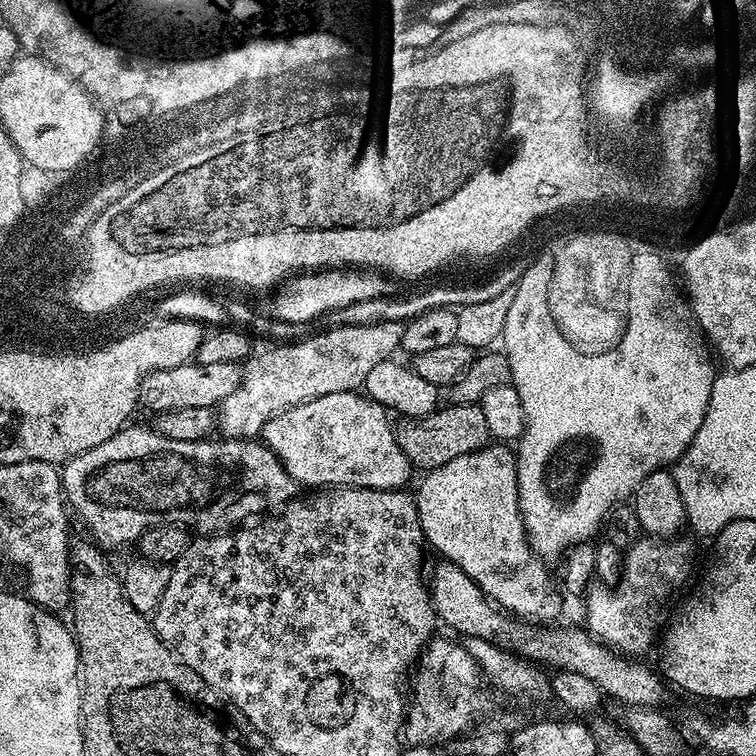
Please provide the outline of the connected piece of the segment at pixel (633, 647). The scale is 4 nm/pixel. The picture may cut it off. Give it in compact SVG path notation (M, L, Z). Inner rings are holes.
M641 538L637 540L631 548L627 549L627 551L624 552L624 568L620 572L614 586L600 586L604 588L596 588L597 586L589 587L586 593L586 599L588 599L588 601L584 604L585 622L583 621L583 623L586 625L586 631L590 633L591 636L595 636L600 643L605 644L613 653L619 654L625 658L643 657L643 652L646 651L655 640L657 643L658 637L661 635L662 629L665 627L666 619L664 620L664 615L668 612L668 603L670 603L671 600L683 590L684 583L686 583L692 576L692 567L696 564L696 548L690 541L684 539L685 538Z

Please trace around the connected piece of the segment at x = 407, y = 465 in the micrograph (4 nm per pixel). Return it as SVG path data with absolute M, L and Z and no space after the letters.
M359 391L326 394L325 397L316 397L312 401L290 406L266 422L262 431L262 442L282 462L282 466L292 475L297 485L309 484L312 490L320 490L325 486L404 490L409 487L408 479L414 475L412 464L406 454L402 454L396 441L394 420L388 409L369 400Z

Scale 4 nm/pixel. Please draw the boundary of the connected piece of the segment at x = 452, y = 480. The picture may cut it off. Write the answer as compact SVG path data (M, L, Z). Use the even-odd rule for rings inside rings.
M492 442L489 443L487 446L483 448L479 448L476 452L471 452L470 454L462 454L462 458L454 458L454 462L446 462L446 466L440 466L438 468L435 468L433 472L424 472L422 478L424 478L424 481L420 484L420 489L417 490L417 492L414 492L414 499L416 501L416 509L418 510L418 518L420 519L420 525L422 526L422 530L424 531L424 539L427 541L427 543L430 545L431 551L432 548L436 552L441 552L443 559L447 561L447 563L453 564L454 566L458 566L461 570L463 570L467 576L470 577L473 582L477 584L477 586L480 587L481 590L484 591L484 595L488 597L489 600L492 601L493 604L496 605L497 608L505 611L510 616L515 616L516 619L525 621L530 624L534 624L537 626L548 626L551 625L553 622L551 620L556 620L560 616L560 596L561 593L558 591L556 593L556 588L554 585L552 585L552 576L550 573L548 573L549 565L545 563L545 561L541 560L539 556L536 555L536 551L532 549L530 546L530 542L528 541L528 532L526 529L524 529L524 523L522 522L522 514L520 513L520 499L518 498L518 474L516 473L516 453L513 451L511 447L507 443L504 442Z

